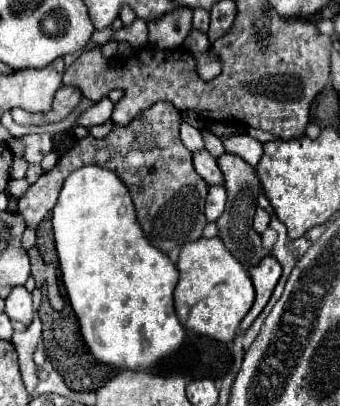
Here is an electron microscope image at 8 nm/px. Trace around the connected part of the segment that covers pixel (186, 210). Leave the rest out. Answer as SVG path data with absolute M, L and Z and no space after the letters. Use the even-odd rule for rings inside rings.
M157 102L139 114L129 126L113 126L113 130L101 140L95 140L93 136L79 140L65 156L59 158L51 172L45 172L35 186L29 186L29 190L19 198L17 212L23 216L27 228L37 228L37 224L53 210L57 194L71 170L79 170L87 164L101 166L103 158L103 166L119 174L129 188L141 228L155 248L169 252L185 242L199 240L205 228L205 180L195 174L191 152L183 146L183 142L179 142L181 122L181 112L175 110L173 104ZM163 172L167 174L169 186L163 186Z

